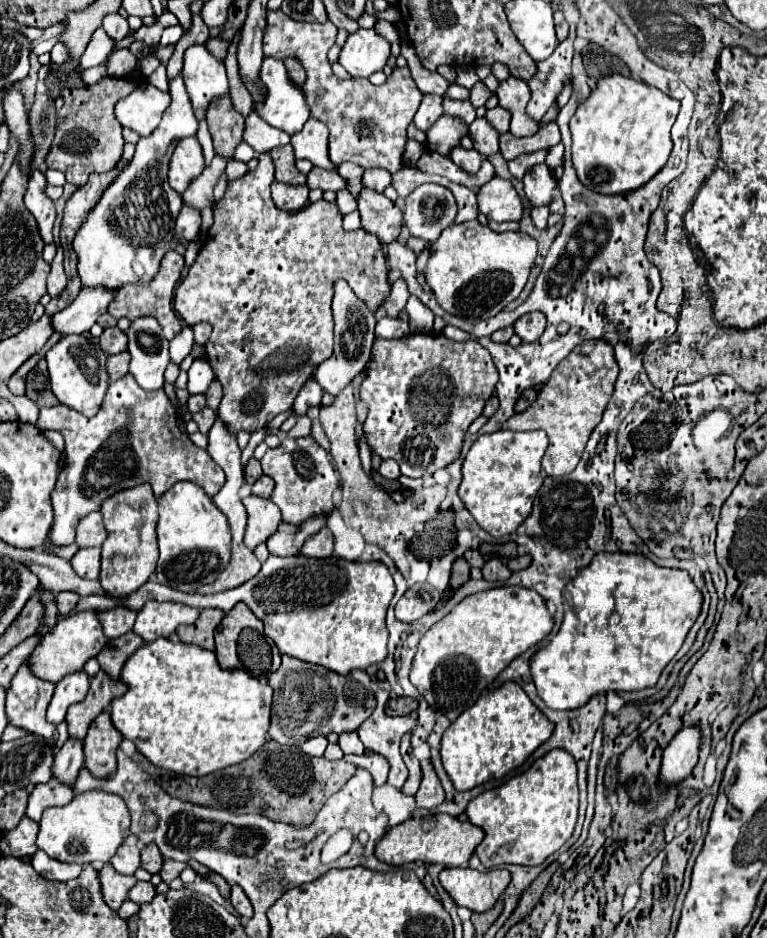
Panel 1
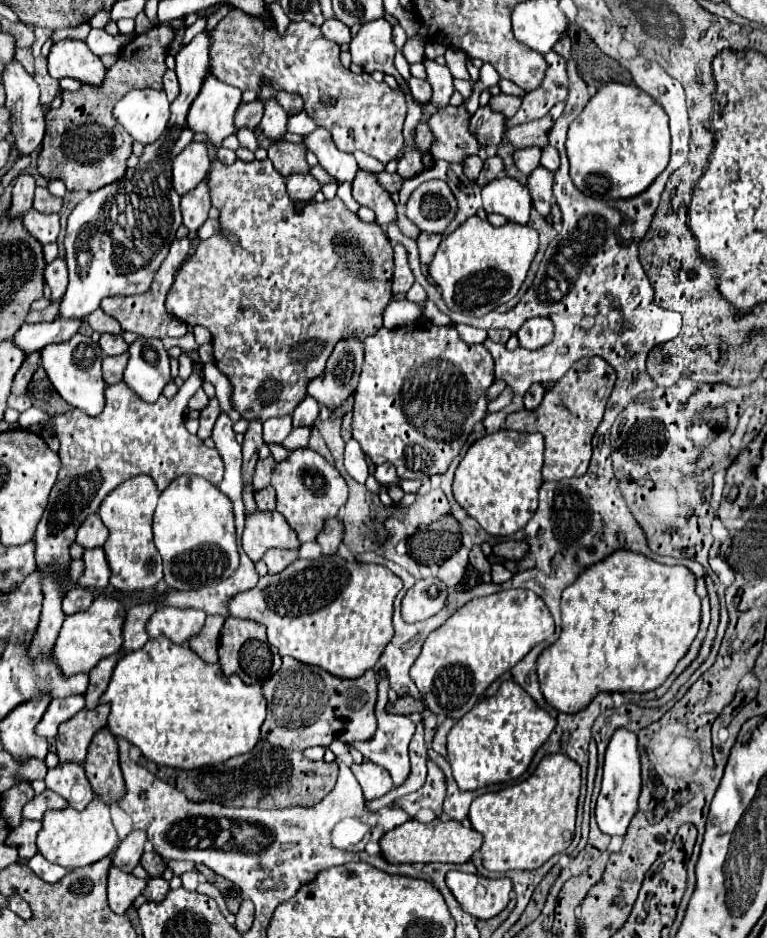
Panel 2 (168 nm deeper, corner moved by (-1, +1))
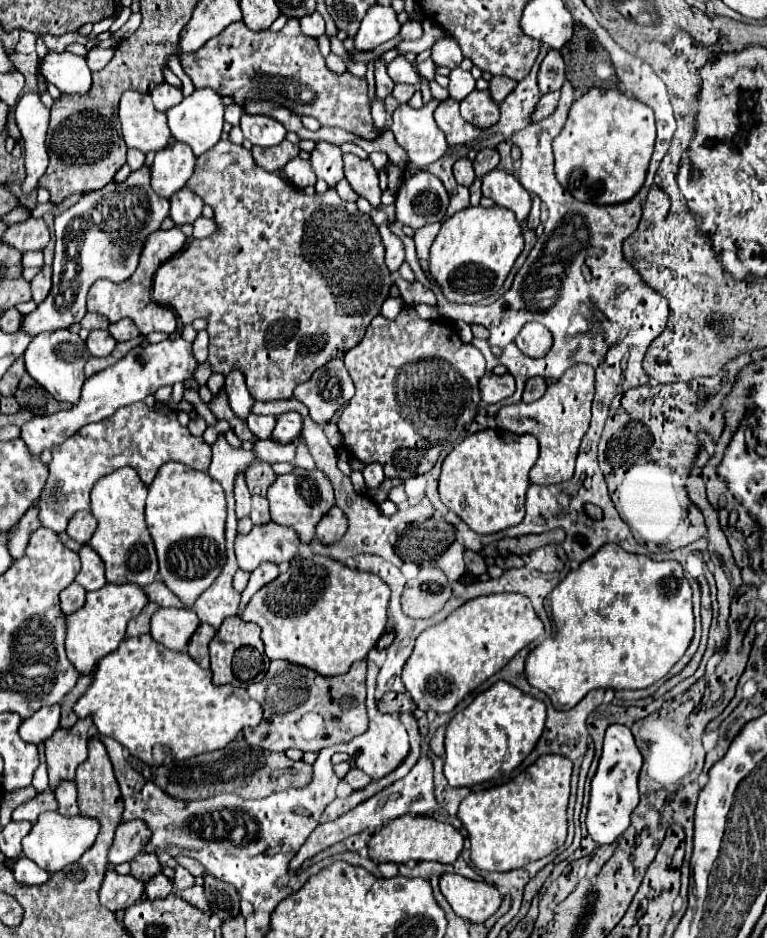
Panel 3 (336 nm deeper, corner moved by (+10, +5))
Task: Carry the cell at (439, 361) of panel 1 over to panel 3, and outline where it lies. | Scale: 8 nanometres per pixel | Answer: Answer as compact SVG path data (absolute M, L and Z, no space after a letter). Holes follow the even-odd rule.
M405 306L405 308L399 312L399 316L397 316L395 320L387 320L385 316L377 316L377 318L369 324L367 334L363 336L363 340L361 340L353 350L349 350L349 352L345 354L343 362L345 362L345 368L347 368L349 376L351 376L351 380L353 380L353 384L355 384L355 396L351 398L349 406L343 410L343 414L341 414L341 418L339 418L339 432L341 432L341 436L343 436L343 446L345 446L345 450L347 450L351 456L359 458L363 464L379 462L379 464L383 466L387 478L407 480L407 478L411 478L411 476L429 472L429 470L435 466L435 462L437 462L441 450L443 450L445 446L453 444L453 442L467 430L469 422L473 422L473 418L477 416L477 410L479 410L479 404L481 404L479 380L481 380L481 376L485 374L485 358L483 358L483 354L481 354L473 344L461 342L457 330L455 330L453 326L443 324L443 322L437 322L437 320L423 320L423 318L419 318L413 306ZM443 364L447 364L447 372L451 372L451 382L453 382L453 388L455 388L453 398L455 398L457 402L453 402L453 398L449 400L447 394L445 394L445 390L443 390L443 388L445 388L445 378L443 378L443 370L445 370L445 368L443 368Z

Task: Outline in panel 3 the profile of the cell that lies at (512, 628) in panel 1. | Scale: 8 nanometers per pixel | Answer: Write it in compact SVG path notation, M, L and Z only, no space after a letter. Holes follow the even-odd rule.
M491 594L473 598L459 606L435 628L431 626L417 638L415 650L403 670L403 684L419 710L433 710L437 714L451 712L469 692L473 692L481 682L499 672L521 648L525 648L539 636L543 636L543 622L537 618L529 598L525 598L523 594Z

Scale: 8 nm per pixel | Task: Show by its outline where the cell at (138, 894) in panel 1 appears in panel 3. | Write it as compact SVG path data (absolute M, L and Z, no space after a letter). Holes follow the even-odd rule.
M161 872L157 876L153 876L149 882L145 882L145 894L147 898L155 900L155 898L167 898L173 892L173 882Z

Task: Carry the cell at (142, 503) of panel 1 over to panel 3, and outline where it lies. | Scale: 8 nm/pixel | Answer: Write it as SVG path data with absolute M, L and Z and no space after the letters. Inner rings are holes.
M119 468L99 478L91 490L91 512L99 526L89 540L89 546L105 562L105 576L111 584L135 582L139 586L147 586L157 576L157 554L143 514L145 498L147 488L133 468Z

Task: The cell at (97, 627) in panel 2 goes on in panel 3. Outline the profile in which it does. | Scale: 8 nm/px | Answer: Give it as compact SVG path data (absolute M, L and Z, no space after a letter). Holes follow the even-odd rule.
M107 584L101 590L87 592L87 602L81 610L67 616L67 654L73 666L81 674L91 674L95 664L117 650L119 642L125 638L125 628L131 618L135 618L147 604L147 596L137 584Z

